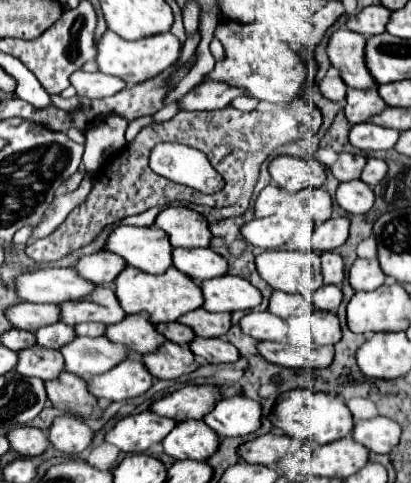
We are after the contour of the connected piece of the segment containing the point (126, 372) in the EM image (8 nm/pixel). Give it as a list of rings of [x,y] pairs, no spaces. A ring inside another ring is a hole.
[[[131,357],[101,375],[93,375],[87,385],[97,399],[125,401],[143,395],[153,385],[153,375],[149,375],[141,361]]]

